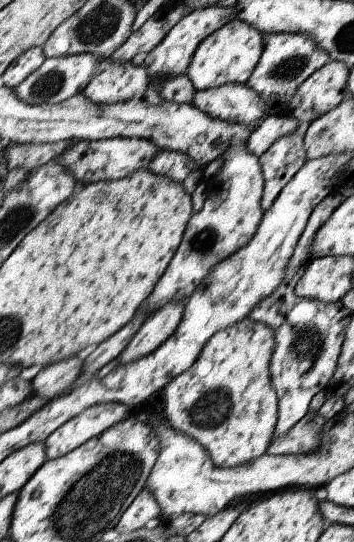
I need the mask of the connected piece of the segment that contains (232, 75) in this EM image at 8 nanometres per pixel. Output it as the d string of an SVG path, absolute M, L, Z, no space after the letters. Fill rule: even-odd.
M236 18L202 39L193 52L191 63L186 71L196 91L225 84L244 84L261 57L264 44L262 35L255 27Z

